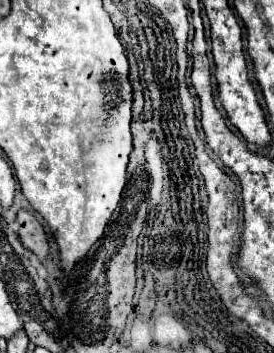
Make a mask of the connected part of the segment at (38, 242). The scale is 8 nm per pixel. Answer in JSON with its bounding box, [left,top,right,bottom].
[17,210,49,260]

